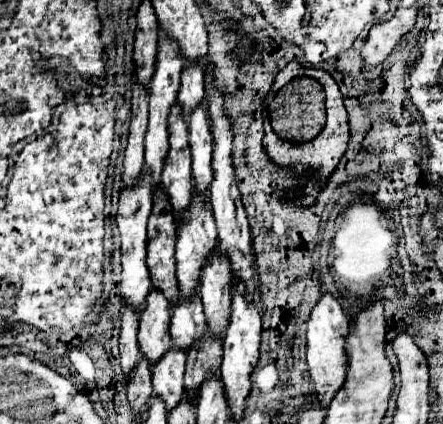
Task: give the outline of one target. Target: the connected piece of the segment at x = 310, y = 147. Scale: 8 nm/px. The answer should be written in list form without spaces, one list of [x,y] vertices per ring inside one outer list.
[[[292,60],[286,68],[282,68],[278,74],[276,74],[276,80],[272,84],[272,92],[280,90],[280,86],[284,86],[284,82],[288,82],[288,78],[296,78],[296,74],[308,74],[310,78],[316,78],[322,86],[324,86],[324,92],[328,94],[328,118],[326,118],[326,124],[324,124],[324,130],[312,138],[312,142],[284,142],[282,138],[278,138],[278,134],[272,130],[272,124],[270,120],[266,118],[266,124],[264,124],[264,148],[268,152],[268,156],[280,164],[280,166],[292,166],[296,170],[298,176],[318,176],[320,180],[304,180],[304,192],[306,192],[306,200],[302,202],[304,206],[312,204],[314,202],[314,196],[316,192],[324,186],[326,178],[334,172],[334,168],[338,166],[342,154],[346,152],[346,144],[348,144],[348,114],[346,114],[346,108],[344,108],[344,102],[342,102],[342,94],[340,94],[340,88],[336,84],[336,80],[326,72],[326,70],[316,70],[316,68],[304,68],[300,66],[296,60]]]

